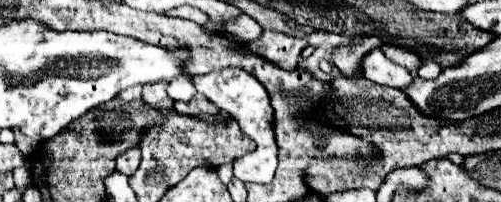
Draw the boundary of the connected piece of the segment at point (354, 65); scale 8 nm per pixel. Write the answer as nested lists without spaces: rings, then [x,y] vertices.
[[[365,37],[355,39],[349,45],[337,45],[333,47],[333,65],[347,77],[359,77],[359,61],[363,55],[375,47],[381,45],[381,39],[377,37]]]

